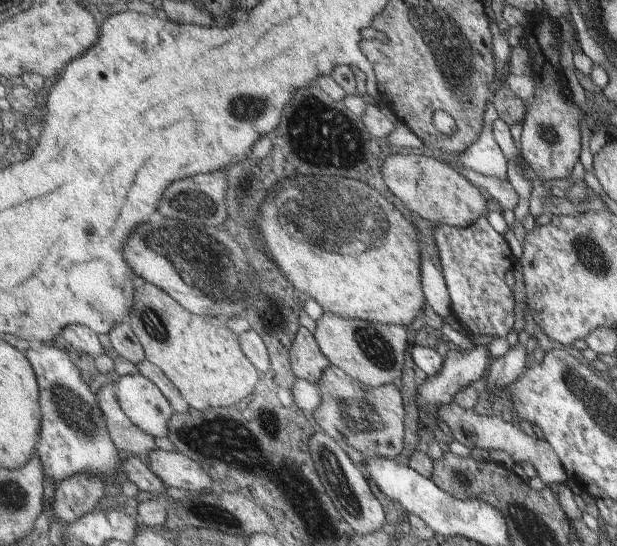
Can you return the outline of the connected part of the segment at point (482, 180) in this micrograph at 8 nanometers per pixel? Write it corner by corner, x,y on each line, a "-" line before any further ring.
454,165
452,169
456,169
458,173
462,174
467,181
472,183
472,185
476,185
479,186
480,189
484,189
485,192
490,195
491,199
502,203
505,209
512,210
517,203
516,193
506,178
494,179
477,173
472,169
462,167
461,165

